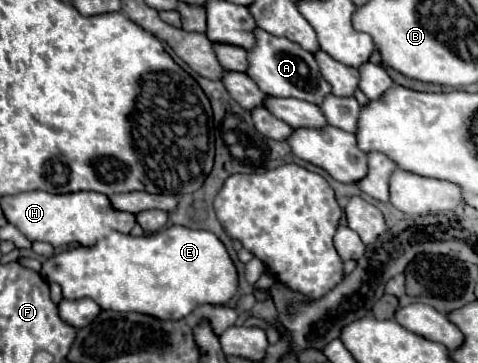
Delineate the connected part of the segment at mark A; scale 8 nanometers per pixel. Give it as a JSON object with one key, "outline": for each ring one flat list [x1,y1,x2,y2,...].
{"outline":[[257,29,255,35,257,35,257,45,255,49,247,51,249,55,247,75,257,83,257,87,271,97,301,99,321,105,323,99,331,93,331,85,321,75,315,57,285,37,275,37,263,29]]}

